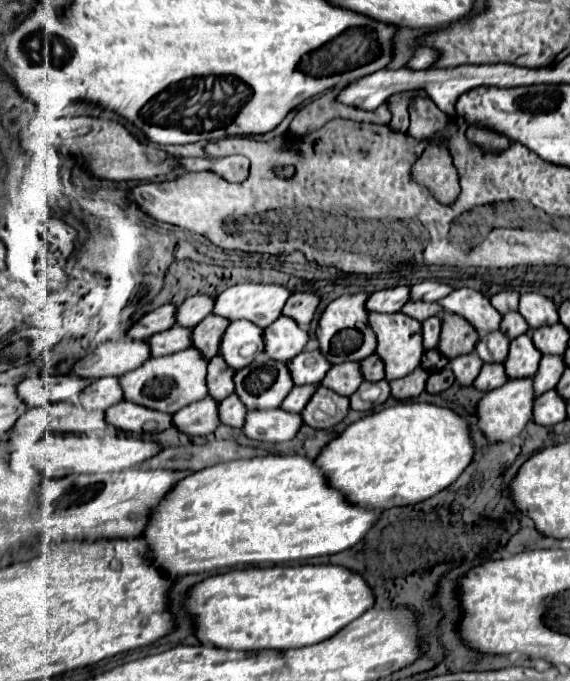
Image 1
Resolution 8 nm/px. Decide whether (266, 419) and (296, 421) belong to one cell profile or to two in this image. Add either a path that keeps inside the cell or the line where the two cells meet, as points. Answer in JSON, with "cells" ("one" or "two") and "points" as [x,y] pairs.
{"cells":"one","points":[[279,414]]}

